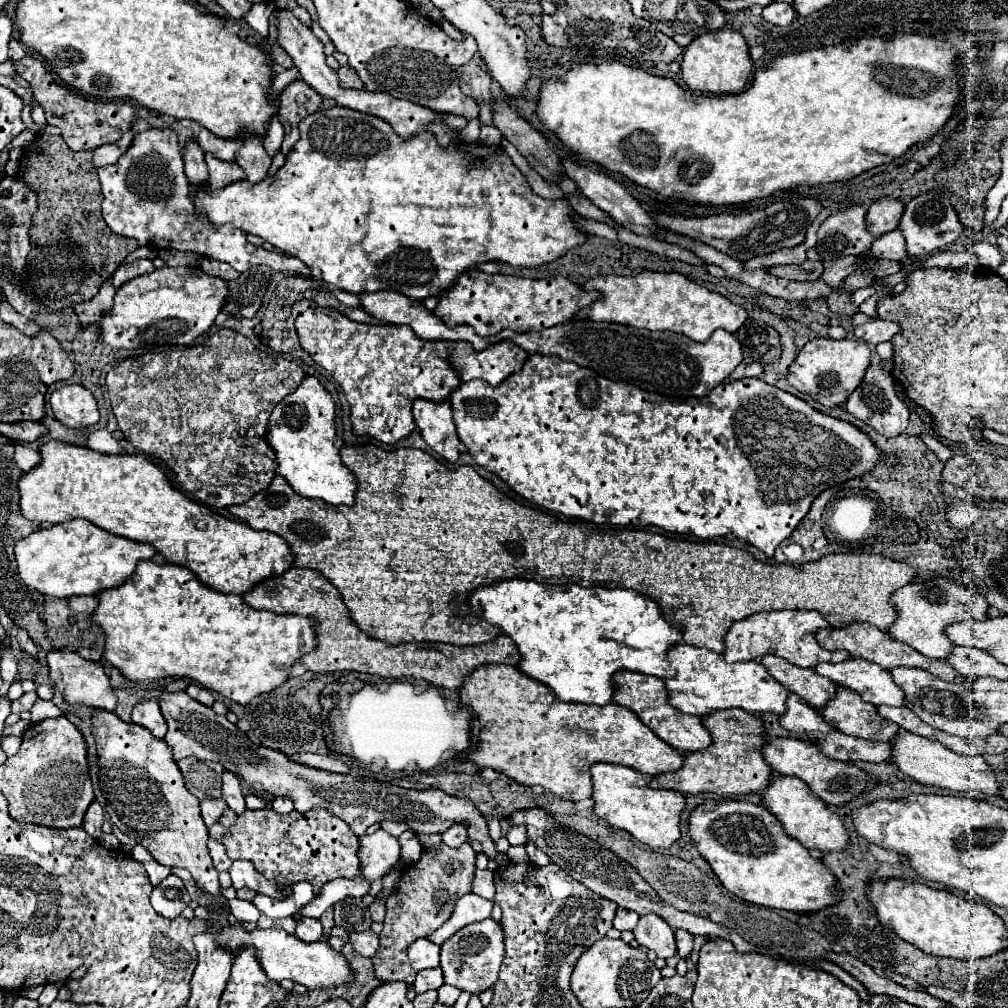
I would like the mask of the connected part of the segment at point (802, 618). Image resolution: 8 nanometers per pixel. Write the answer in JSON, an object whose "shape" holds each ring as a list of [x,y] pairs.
{"shape":[[[781,610],[781,612],[763,612],[753,614],[745,620],[735,622],[729,632],[725,634],[725,662],[741,662],[741,660],[757,660],[765,654],[779,656],[799,668],[815,668],[821,662],[843,662],[851,654],[837,650],[829,652],[821,648],[815,640],[815,634],[819,628],[831,628],[829,622],[817,612],[817,610]]]}

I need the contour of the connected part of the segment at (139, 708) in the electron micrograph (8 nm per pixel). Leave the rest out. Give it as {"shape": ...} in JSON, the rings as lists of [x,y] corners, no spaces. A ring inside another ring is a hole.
{"shape":[[[143,700],[141,704],[137,704],[131,712],[131,720],[147,728],[157,738],[163,738],[167,732],[167,724],[157,700]]]}

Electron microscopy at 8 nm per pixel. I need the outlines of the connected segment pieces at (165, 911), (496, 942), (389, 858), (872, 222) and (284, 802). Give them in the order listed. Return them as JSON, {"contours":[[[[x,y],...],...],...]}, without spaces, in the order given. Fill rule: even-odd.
{"contours":[[[[169,874],[159,886],[153,888],[153,894],[151,894],[153,908],[165,918],[177,918],[183,912],[183,908],[189,906],[189,902],[191,898],[181,878],[175,874]]],[[[491,918],[467,924],[465,928],[457,930],[449,940],[441,944],[441,970],[445,982],[461,990],[467,990],[471,994],[479,994],[487,988],[493,988],[503,958],[505,958],[503,928]]],[[[385,830],[359,838],[361,874],[369,880],[381,878],[399,860],[399,842]]],[[[891,196],[879,198],[871,204],[867,212],[867,228],[873,236],[881,236],[885,232],[891,232],[897,228],[901,216],[903,216],[903,202]]],[[[275,796],[275,800],[271,802],[271,808],[273,808],[275,812],[279,812],[279,814],[289,814],[289,812],[293,810],[293,802],[291,802],[291,798]]]]}

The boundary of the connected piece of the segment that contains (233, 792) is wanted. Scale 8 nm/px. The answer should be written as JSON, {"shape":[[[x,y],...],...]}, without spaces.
{"shape":[[[227,770],[223,772],[223,800],[235,814],[241,814],[245,810],[245,798],[241,794],[239,778]]]}

